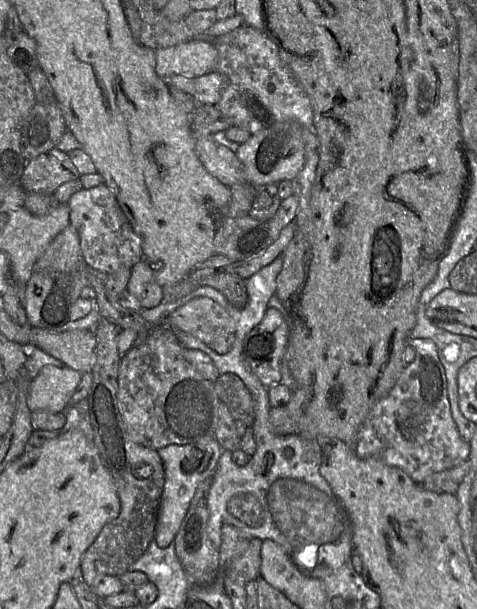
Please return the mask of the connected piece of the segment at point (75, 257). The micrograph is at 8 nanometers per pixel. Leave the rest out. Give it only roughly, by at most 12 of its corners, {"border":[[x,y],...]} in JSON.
{"border":[[68,225],[36,261],[24,289],[31,327],[54,329],[87,285]]}

